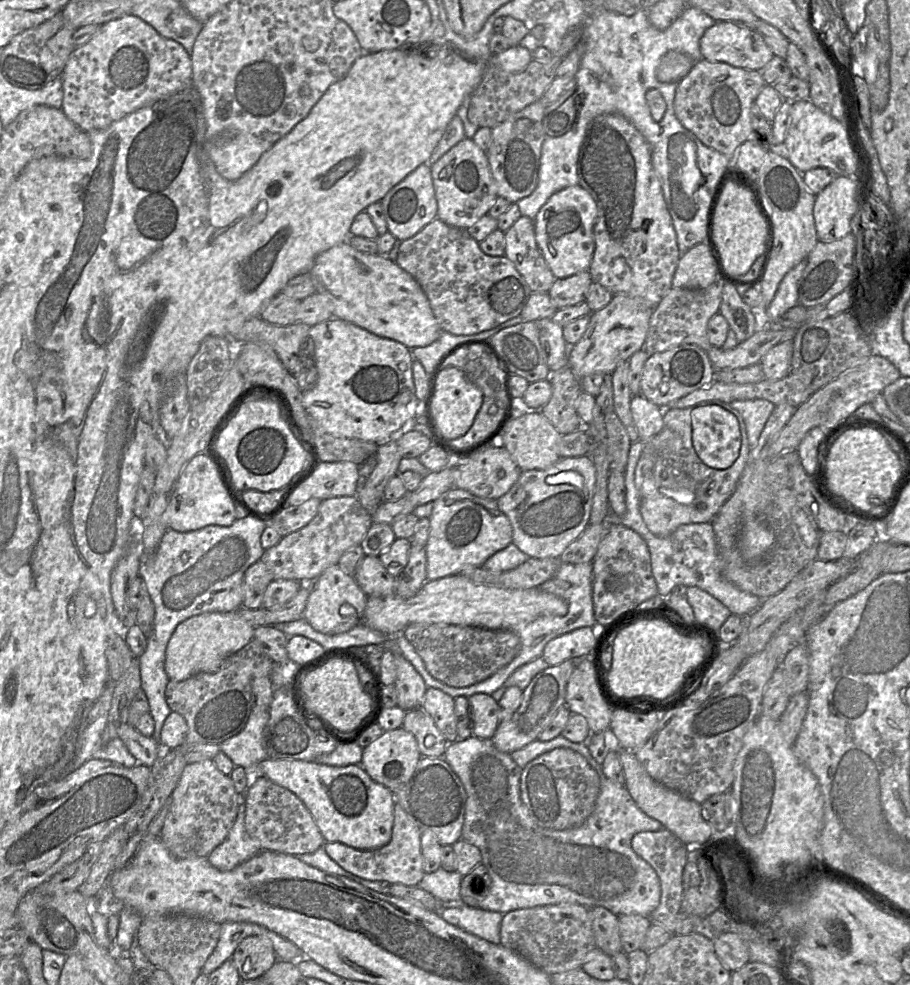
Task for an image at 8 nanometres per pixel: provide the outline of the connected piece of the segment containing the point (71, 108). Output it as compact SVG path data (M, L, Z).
M131 14L99 26L86 44L75 48L60 75L62 111L85 132L103 130L114 122L192 85L190 55L178 42L161 36L152 26Z

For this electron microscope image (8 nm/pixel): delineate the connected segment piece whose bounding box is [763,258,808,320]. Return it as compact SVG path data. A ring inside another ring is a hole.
M807 258L792 268L780 282L776 294L764 312L763 320L775 320L798 302L798 282L808 264Z

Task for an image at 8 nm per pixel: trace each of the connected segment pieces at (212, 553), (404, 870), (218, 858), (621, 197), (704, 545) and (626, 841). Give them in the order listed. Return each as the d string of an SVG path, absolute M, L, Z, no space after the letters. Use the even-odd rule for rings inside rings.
M249 514L236 519L230 526L208 525L189 532L168 529L156 550L143 556L139 576L146 583L155 615L147 647L137 658L141 688L147 695L150 714L155 722L152 738L157 742L160 743L163 724L172 712L165 697L170 681L165 671L165 653L173 632L189 617L207 612L231 612L242 607L244 575L265 551L261 535L269 522L270 519Z
M395 801L392 837L386 845L373 850L358 850L340 842L326 842L323 847L328 856L340 867L363 879L387 884L418 886L425 874L421 834L422 831L415 820Z
M239 795L239 807L235 823L226 839L207 857L219 871L231 871L262 851L259 842L249 836L245 828L244 796Z
M605 114L596 117L589 125L586 136L582 142L582 148L579 151L577 162L578 185L584 188L594 199L598 216L594 226L595 249L588 269L593 282L597 282L607 288L613 295L624 294L633 298L644 299L650 307L655 307L663 297L672 288L672 280L675 274L678 262L681 258L681 252L677 243L677 236L673 226L673 221L667 208L661 181L653 167L652 151L649 143L644 136L635 128L635 126L625 117L619 114Z
M635 486L636 508L634 517L614 519L637 532L646 542L651 555L651 568L656 581L658 595L668 597L677 586L698 587L723 603L731 612L746 617L762 604L763 599L742 591L727 581L721 574L721 559L711 522L692 523L679 526L670 536L654 535L645 524L640 512L640 495Z
M475 735L450 742L444 759L459 776L466 794L462 839L479 848L482 864L491 878L489 894L478 908L506 914L518 909L547 905L577 904L586 908L603 907L616 916L638 914L649 917L658 907L661 887L655 870L632 848L632 838L639 832L659 831L665 827L646 815L632 798L625 785L605 776L602 764L592 756L586 742L572 742L562 735L548 741L535 740L512 753L498 750L491 739ZM555 748L570 748L582 754L597 771L601 789L594 811L580 826L553 830L539 825L521 800L520 779L522 769L539 755Z

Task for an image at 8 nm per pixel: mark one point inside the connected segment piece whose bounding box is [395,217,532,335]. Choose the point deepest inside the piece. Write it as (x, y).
(469, 292)

